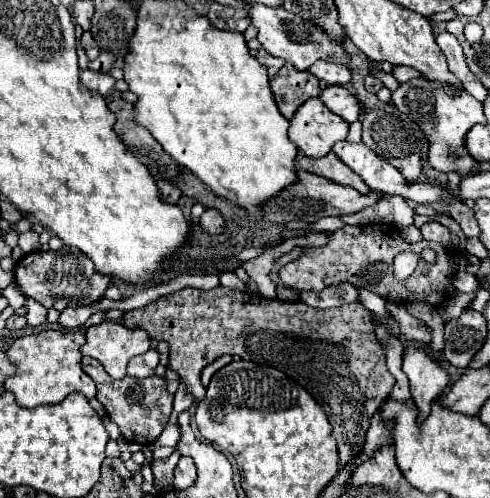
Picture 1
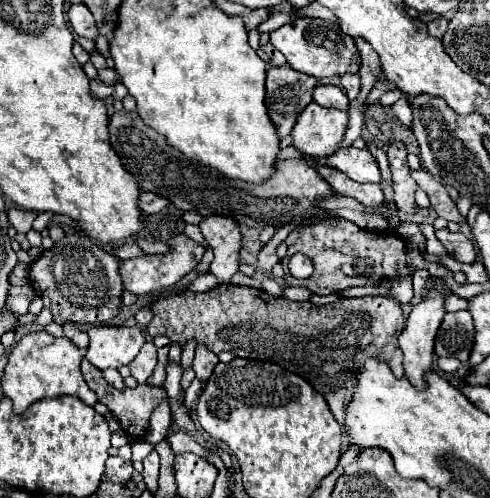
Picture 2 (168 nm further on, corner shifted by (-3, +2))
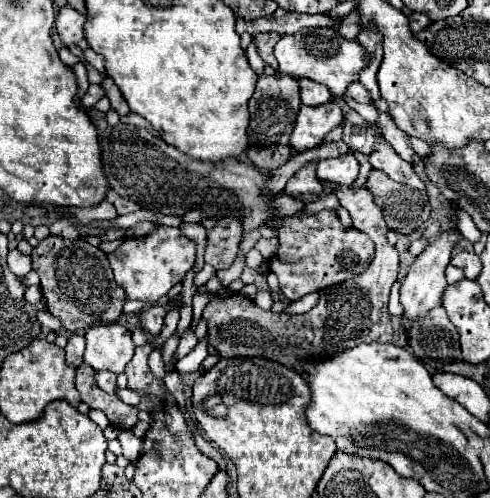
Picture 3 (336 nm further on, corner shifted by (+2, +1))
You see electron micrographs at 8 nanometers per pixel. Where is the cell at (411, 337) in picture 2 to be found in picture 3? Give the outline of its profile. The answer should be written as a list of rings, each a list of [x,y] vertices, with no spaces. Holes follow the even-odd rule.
[[[454,230],[442,232],[442,236],[436,242],[426,246],[426,250],[416,258],[416,262],[410,266],[406,278],[402,280],[400,302],[402,302],[402,308],[404,308],[404,326],[406,326],[406,330],[410,330],[410,326],[416,320],[426,318],[426,314],[430,314],[432,308],[442,306],[442,294],[446,292],[446,286],[448,286],[444,270],[450,264],[452,248],[454,248],[456,240],[458,240],[458,232],[454,232]]]

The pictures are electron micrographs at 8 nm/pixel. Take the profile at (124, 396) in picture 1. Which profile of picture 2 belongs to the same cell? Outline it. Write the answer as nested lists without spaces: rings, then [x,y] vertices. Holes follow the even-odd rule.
[[[83,359],[83,363],[81,363],[81,371],[83,371],[83,377],[85,377],[89,389],[93,389],[93,393],[97,395],[97,401],[103,403],[103,405],[107,405],[107,409],[109,409],[109,411],[117,417],[117,421],[121,423],[121,429],[123,429],[131,439],[143,437],[143,435],[147,433],[147,429],[149,429],[149,417],[151,417],[153,409],[161,403],[161,399],[167,397],[167,393],[165,393],[163,389],[149,387],[149,385],[139,385],[137,389],[129,389],[129,387],[127,387],[127,389],[123,389],[123,391],[117,391],[115,387],[111,387],[111,385],[103,379],[101,371],[95,369],[87,359]]]

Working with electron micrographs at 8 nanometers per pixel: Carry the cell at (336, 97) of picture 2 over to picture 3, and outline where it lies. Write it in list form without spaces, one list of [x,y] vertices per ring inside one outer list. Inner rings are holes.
[[[300,78],[298,82],[300,82],[302,104],[306,104],[306,106],[318,106],[318,104],[326,104],[326,102],[332,100],[332,94],[330,94],[330,90],[326,90],[326,86],[310,82],[308,78]]]

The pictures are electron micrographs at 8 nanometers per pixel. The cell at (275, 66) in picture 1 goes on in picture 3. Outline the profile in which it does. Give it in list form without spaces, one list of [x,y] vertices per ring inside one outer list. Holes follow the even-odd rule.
[[[270,32],[270,34],[256,34],[254,36],[254,44],[256,44],[256,50],[258,50],[258,54],[262,56],[262,60],[266,62],[266,64],[270,64],[274,70],[278,70],[278,62],[276,62],[276,58],[274,58],[274,44],[278,42],[278,38],[280,38],[280,34],[274,34],[274,32]]]

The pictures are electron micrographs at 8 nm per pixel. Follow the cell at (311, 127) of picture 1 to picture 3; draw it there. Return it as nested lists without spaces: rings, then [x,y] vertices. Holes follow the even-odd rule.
[[[334,100],[322,106],[314,106],[314,108],[302,106],[296,118],[292,136],[290,136],[290,146],[296,152],[304,152],[318,146],[324,140],[324,136],[342,122],[342,118],[344,114]]]

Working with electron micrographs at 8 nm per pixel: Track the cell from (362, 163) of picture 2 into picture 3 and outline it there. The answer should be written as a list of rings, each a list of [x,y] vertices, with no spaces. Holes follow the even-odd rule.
[[[348,152],[348,154],[338,156],[338,158],[320,160],[316,176],[320,180],[328,180],[328,182],[334,182],[334,184],[346,184],[346,186],[350,186],[350,184],[356,182],[358,170],[360,170],[358,160],[354,158],[352,152]]]

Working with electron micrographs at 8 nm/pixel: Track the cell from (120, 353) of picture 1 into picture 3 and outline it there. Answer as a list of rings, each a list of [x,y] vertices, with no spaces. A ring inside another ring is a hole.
[[[120,324],[92,326],[84,338],[84,362],[90,364],[94,370],[110,370],[114,374],[122,374],[126,364],[132,360],[132,334]]]

